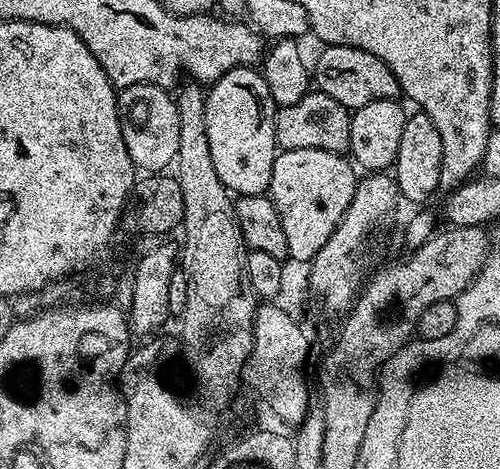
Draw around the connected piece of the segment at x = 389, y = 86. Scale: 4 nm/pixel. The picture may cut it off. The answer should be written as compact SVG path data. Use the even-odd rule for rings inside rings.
M328 44L322 50L324 52L320 54L319 61L315 66L313 64L314 87L329 94L329 98L341 102L341 106L354 110L361 106L369 106L369 102L400 99L399 83L393 70L389 70L389 66L385 66L385 62L377 58L377 54L369 54L353 46L336 44Z

